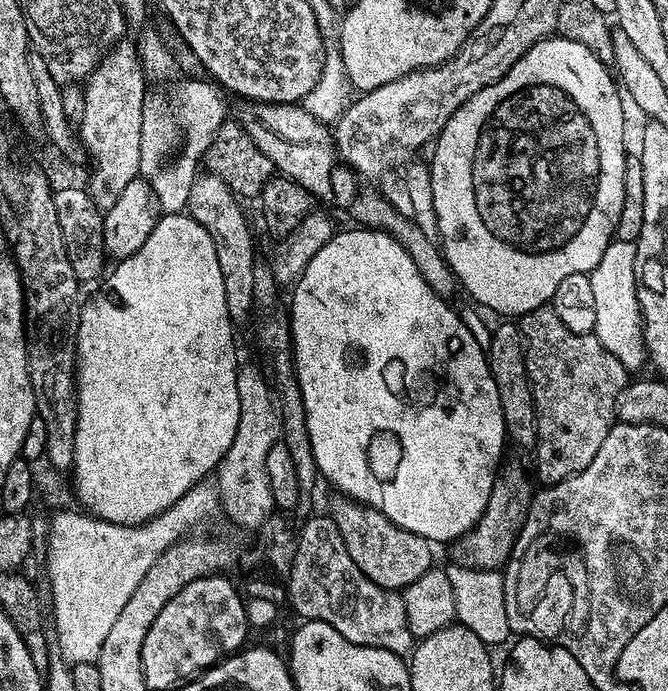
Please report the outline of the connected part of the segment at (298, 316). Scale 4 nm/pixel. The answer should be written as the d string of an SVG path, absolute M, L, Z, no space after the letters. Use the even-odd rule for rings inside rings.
M352 226L349 232L337 231L328 239L326 246L322 246L322 250L310 258L306 270L296 279L291 292L292 359L296 365L296 383L300 386L306 410L306 430L317 473L323 479L325 476L340 491L337 493L360 504L368 504L374 510L386 514L386 518L390 518L390 522L402 530L418 534L429 542L453 542L466 535L486 510L491 490L498 479L496 471L500 468L506 445L502 398L498 398L498 386L494 386L494 378L490 374L485 345L476 341L475 334L448 305L449 301L426 286L418 266L414 266L414 258L406 254L404 247L389 232L382 232L378 228Z

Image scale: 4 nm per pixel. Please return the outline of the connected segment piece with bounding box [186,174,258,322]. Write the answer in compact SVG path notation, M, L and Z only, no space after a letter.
M211 174L197 175L196 181L190 186L190 198L188 199L187 215L193 216L199 224L214 238L214 251L218 254L218 267L222 269L222 286L226 286L226 310L234 322L240 322L254 312L252 299L254 298L254 270L258 257L255 256L256 248L252 245L252 232L248 229L248 220L244 217L244 212L240 209L241 201L222 182L220 176Z

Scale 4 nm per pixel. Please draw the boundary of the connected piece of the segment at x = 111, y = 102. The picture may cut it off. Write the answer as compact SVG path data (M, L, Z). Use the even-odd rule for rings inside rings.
M120 42L100 59L100 64L83 85L84 102L79 109L78 135L87 159L92 159L92 173L86 191L93 204L107 210L118 202L118 194L140 176L142 146L142 106L146 99L146 73L140 63L137 45Z

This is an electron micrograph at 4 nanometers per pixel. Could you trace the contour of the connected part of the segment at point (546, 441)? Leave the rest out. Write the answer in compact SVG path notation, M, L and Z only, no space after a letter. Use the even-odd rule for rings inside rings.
M551 306L530 310L519 317L518 327L524 340L526 374L536 407L536 476L541 485L557 484L586 470L586 466L594 462L594 454L598 454L602 442L606 442L606 434L616 420L616 399L630 382L630 373L606 346L602 346L602 342L598 342L595 334L583 336L574 334L574 330L566 330L562 318L554 314Z

